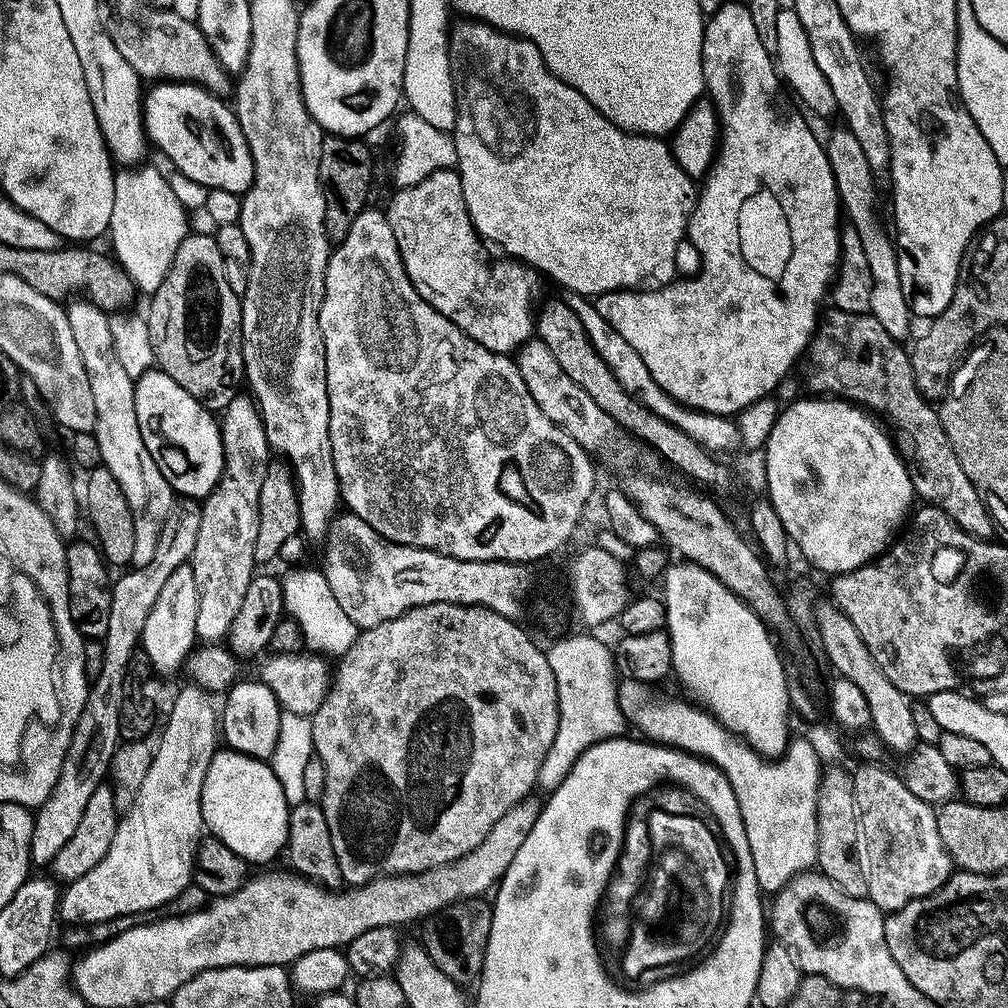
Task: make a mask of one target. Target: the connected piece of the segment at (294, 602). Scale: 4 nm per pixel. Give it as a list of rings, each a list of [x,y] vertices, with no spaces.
[[[297,567],[288,577],[283,577],[284,585],[284,610],[294,623],[300,627],[300,632],[304,635],[304,640],[309,644],[309,649],[320,654],[326,652],[337,652],[343,654],[356,644],[356,639],[360,637],[361,629],[350,622],[348,615],[338,606],[338,598],[334,598],[334,590],[326,582],[323,571],[312,568]]]

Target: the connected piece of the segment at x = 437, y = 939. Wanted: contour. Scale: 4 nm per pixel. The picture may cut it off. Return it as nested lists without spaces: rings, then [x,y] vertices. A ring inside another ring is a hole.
[[[487,899],[464,900],[461,904],[452,904],[443,912],[435,913],[434,919],[427,925],[429,936],[422,940],[422,946],[430,958],[434,958],[434,966],[438,966],[446,978],[459,986],[475,985],[484,975],[484,963],[492,933],[492,910],[493,905]]]

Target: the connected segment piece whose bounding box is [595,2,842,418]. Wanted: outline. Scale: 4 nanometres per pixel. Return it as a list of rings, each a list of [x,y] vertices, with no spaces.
[[[726,2],[717,12],[711,13],[704,29],[704,82],[707,95],[715,104],[716,113],[720,116],[722,133],[715,165],[699,189],[696,208],[692,211],[692,220],[688,223],[687,239],[690,244],[692,240],[697,254],[704,259],[704,269],[701,270],[697,280],[684,280],[681,284],[672,284],[669,288],[662,289],[661,292],[644,292],[648,290],[608,292],[595,301],[595,306],[602,314],[602,318],[606,318],[606,322],[610,322],[610,326],[614,326],[614,330],[618,330],[618,334],[622,334],[622,338],[626,338],[626,342],[630,342],[630,346],[638,350],[642,362],[646,362],[646,370],[654,374],[654,382],[666,394],[670,394],[670,398],[674,398],[694,412],[709,412],[714,416],[736,418],[750,405],[760,399],[771,397],[776,392],[775,388],[791,374],[792,367],[800,360],[800,355],[803,352],[805,355],[809,351],[812,337],[816,335],[822,320],[820,303],[829,299],[830,289],[842,263],[842,231],[840,232],[842,208],[834,170],[824,152],[824,145],[820,143],[819,135],[814,128],[808,125],[809,117],[791,99],[788,101],[784,97],[785,89],[782,87],[778,65],[774,56],[767,53],[762,46],[747,3]]]

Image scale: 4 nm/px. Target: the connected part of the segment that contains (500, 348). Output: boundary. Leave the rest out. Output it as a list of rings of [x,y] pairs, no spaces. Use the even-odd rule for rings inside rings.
[[[459,171],[435,172],[420,185],[401,188],[396,194],[392,205],[386,208],[386,215],[390,230],[394,230],[394,248],[400,251],[400,260],[404,263],[402,272],[408,283],[423,300],[433,300],[434,310],[443,311],[451,324],[467,332],[474,342],[486,346],[486,350],[506,357],[519,352],[522,345],[536,336],[534,308],[532,312],[533,273],[519,262],[513,263],[513,268],[496,269],[488,261],[489,249],[484,247],[470,218]],[[508,316],[524,328],[513,340],[512,320]]]

